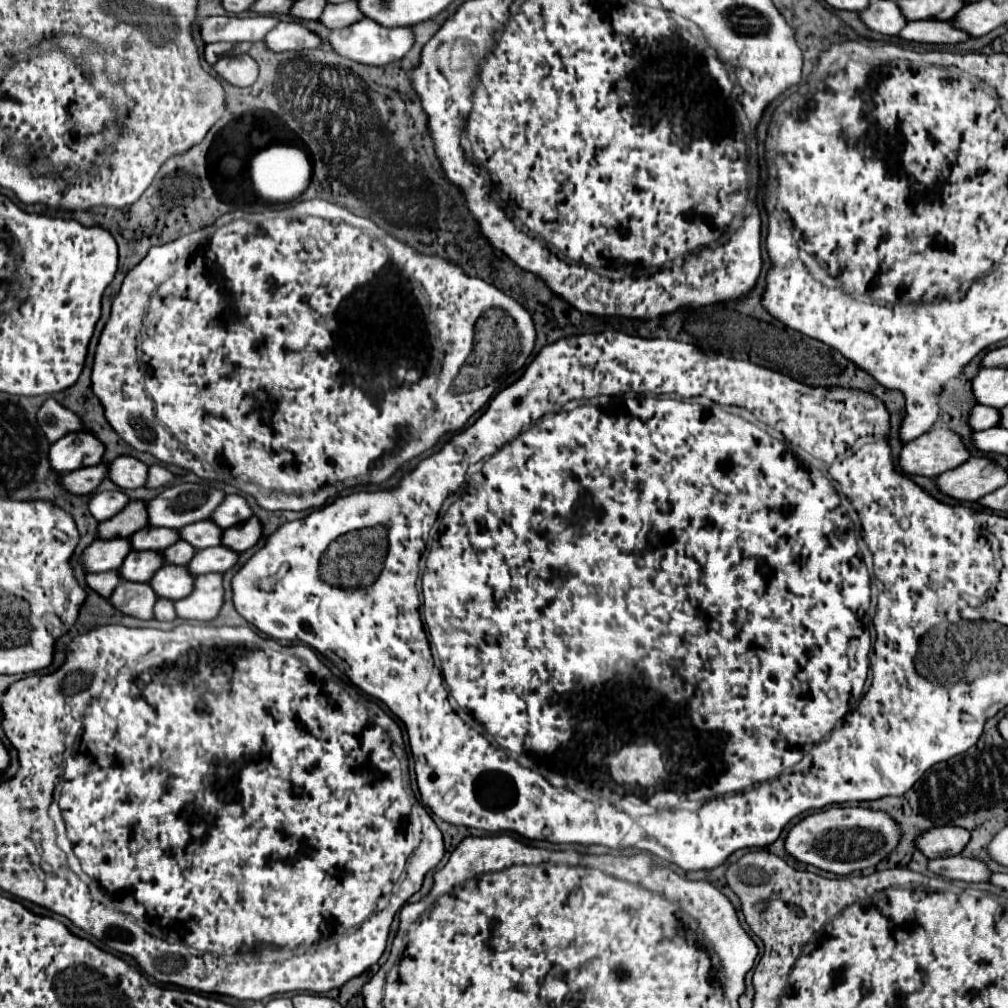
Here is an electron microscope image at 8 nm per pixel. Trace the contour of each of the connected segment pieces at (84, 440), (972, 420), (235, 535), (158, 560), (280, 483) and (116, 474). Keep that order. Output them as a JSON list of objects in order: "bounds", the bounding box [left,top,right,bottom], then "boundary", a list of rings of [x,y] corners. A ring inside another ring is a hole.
[{"bounds":[49,433,105,473],"boundary":[[[69,433],[49,449],[49,463],[57,473],[69,473],[81,467],[91,467],[103,461],[105,447],[91,433]]]},{"bounds":[969,405,1001,431],"boundary":[[[975,405],[973,413],[969,413],[969,427],[973,431],[983,431],[983,429],[991,429],[999,423],[1001,415],[997,409],[993,407],[985,407],[985,405]]]},{"bounds":[221,517,261,553],"boundary":[[[249,517],[249,521],[225,529],[221,535],[221,545],[233,549],[235,553],[243,553],[249,547],[253,547],[259,541],[259,537],[261,537],[261,523],[257,517]]]},{"bounds":[119,551,163,583],"boundary":[[[131,551],[119,567],[119,577],[123,581],[147,583],[163,563],[161,553],[157,551]]]},{"bounds":[93,185,535,511],"boundary":[[[313,185],[308,186],[307,190],[301,195],[299,200],[293,205],[286,207],[277,207],[276,205],[267,206],[264,203],[255,201],[251,203],[251,207],[247,207],[247,203],[239,205],[239,209],[235,209],[233,213],[227,213],[217,218],[216,223],[207,227],[207,229],[201,229],[201,231],[195,231],[195,233],[189,233],[189,235],[183,235],[175,241],[169,241],[161,247],[153,247],[149,249],[149,253],[145,255],[143,261],[139,261],[123,279],[123,285],[119,289],[119,293],[115,295],[113,299],[113,307],[111,307],[111,319],[107,321],[101,337],[99,337],[99,345],[97,345],[97,353],[95,353],[95,363],[93,363],[93,393],[95,397],[101,401],[103,405],[103,411],[105,411],[105,419],[107,423],[113,427],[115,433],[119,433],[119,437],[131,445],[133,449],[137,451],[143,451],[143,453],[149,453],[153,455],[155,459],[159,459],[161,463],[167,463],[167,465],[177,465],[185,471],[191,471],[195,473],[201,481],[215,481],[215,483],[227,483],[227,485],[233,485],[237,487],[239,491],[247,493],[247,495],[253,495],[257,505],[265,511],[291,511],[291,505],[285,503],[285,495],[291,495],[291,493],[317,493],[321,487],[325,485],[333,485],[337,481],[345,481],[345,479],[353,479],[353,477],[361,477],[361,475],[369,475],[371,471],[375,471],[379,465],[381,469],[385,471],[385,477],[383,481],[391,479],[391,475],[401,469],[405,463],[409,463],[411,459],[419,457],[421,453],[429,451],[431,447],[435,447],[435,443],[439,443],[439,439],[445,435],[445,433],[453,433],[453,431],[459,431],[465,427],[465,423],[493,397],[493,393],[497,391],[497,387],[501,385],[501,375],[509,375],[509,373],[515,373],[519,369],[523,369],[527,365],[527,359],[531,357],[533,353],[533,347],[535,347],[535,325],[533,325],[533,317],[531,313],[519,303],[515,301],[513,297],[505,295],[503,291],[499,291],[495,285],[489,285],[487,281],[479,279],[479,277],[469,277],[459,265],[455,263],[449,263],[437,255],[423,255],[415,249],[411,249],[409,245],[401,243],[399,239],[395,239],[395,251],[393,251],[393,263],[391,263],[391,247],[389,247],[389,241],[391,237],[379,229],[373,219],[369,217],[363,217],[363,215],[357,215],[353,211],[346,211],[342,205],[332,203],[327,199],[327,193],[325,193],[325,199],[323,197],[313,197]],[[395,407],[395,433],[393,433],[393,421],[391,421],[391,409]]]},{"bounds":[107,455,147,489],"boundary":[[[125,455],[125,457],[117,457],[117,461],[113,461],[109,465],[109,473],[107,477],[119,487],[119,489],[135,489],[135,487],[143,487],[145,479],[147,479],[147,465]]]}]

